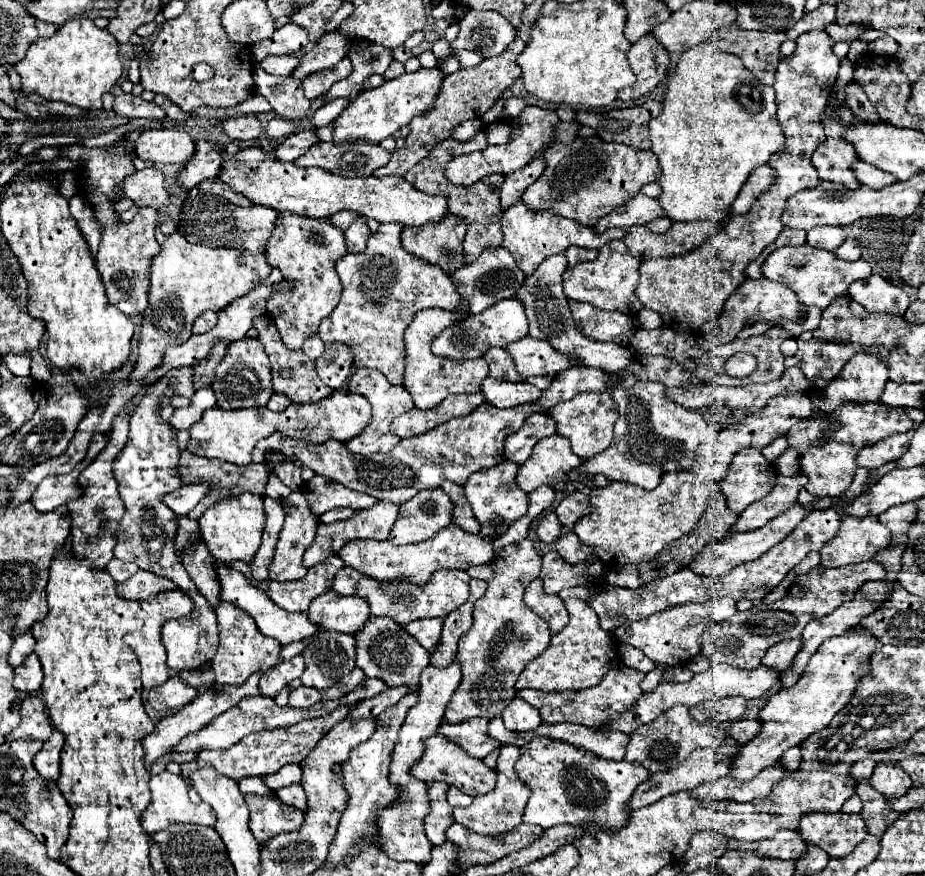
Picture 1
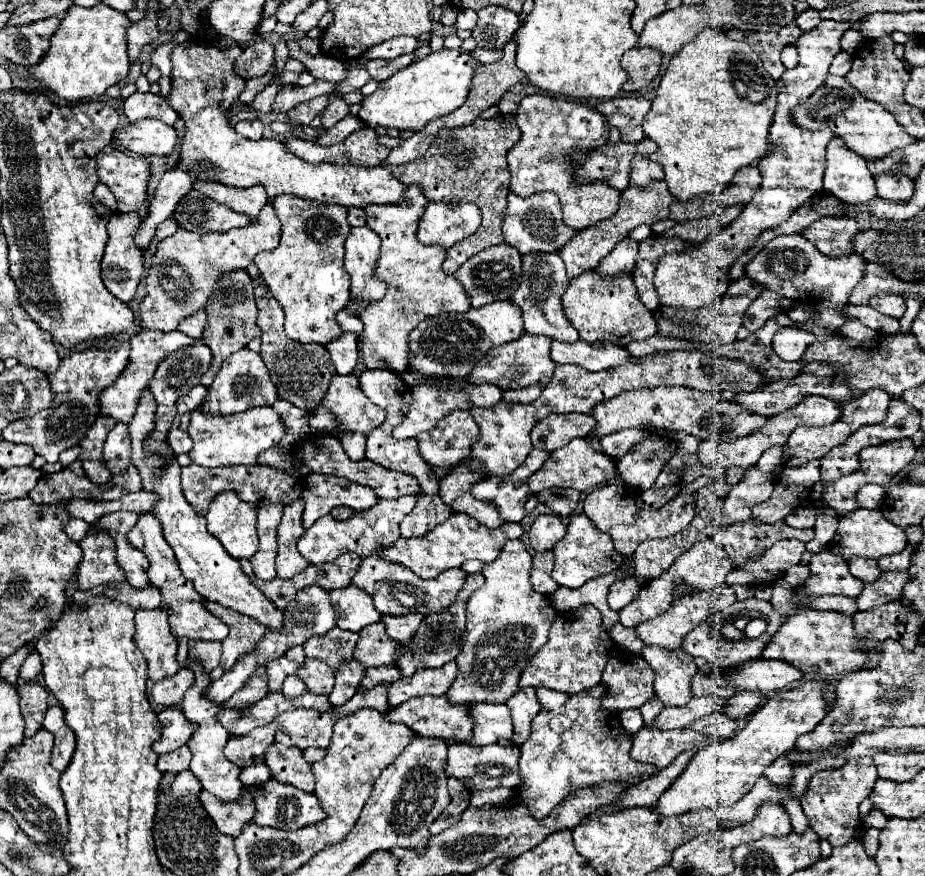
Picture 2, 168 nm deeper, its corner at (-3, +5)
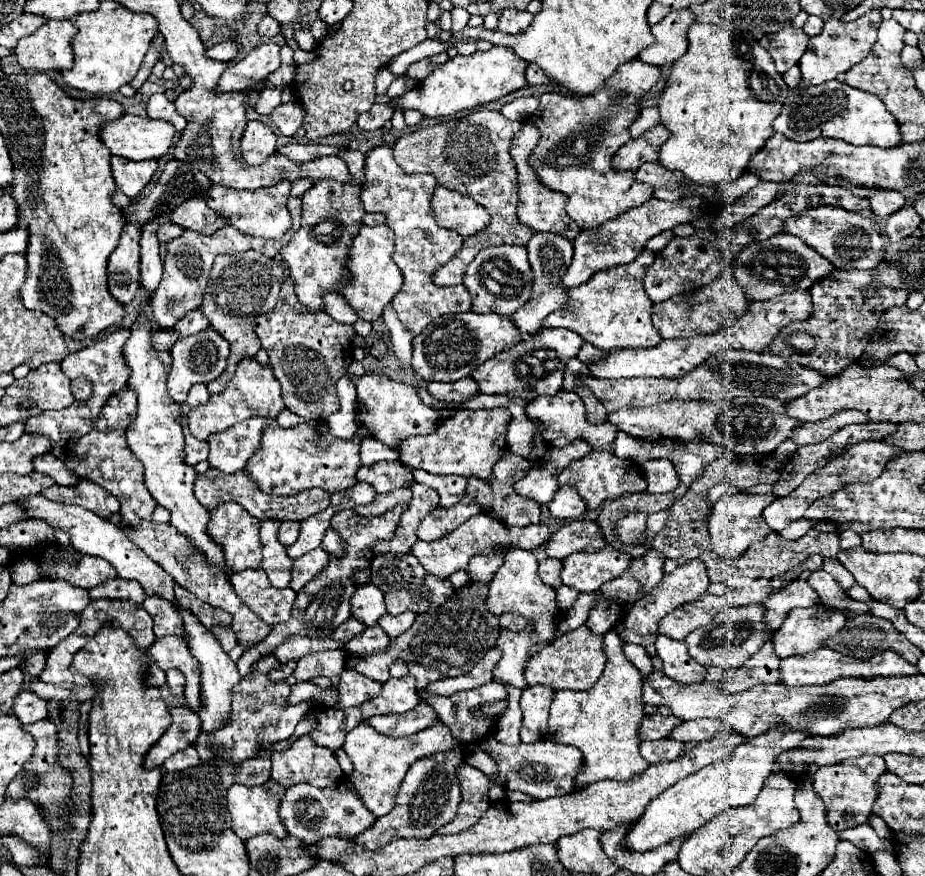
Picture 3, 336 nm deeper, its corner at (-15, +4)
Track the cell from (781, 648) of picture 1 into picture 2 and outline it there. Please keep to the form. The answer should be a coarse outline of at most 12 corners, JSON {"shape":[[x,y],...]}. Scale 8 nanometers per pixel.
{"shape":[[789,616],[763,650],[807,676],[861,670],[853,620]]}

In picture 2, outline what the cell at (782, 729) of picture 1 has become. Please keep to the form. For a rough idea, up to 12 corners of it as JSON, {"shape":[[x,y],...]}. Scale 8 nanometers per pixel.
{"shape":[[821,680],[695,752],[651,810],[735,804],[823,720]]}

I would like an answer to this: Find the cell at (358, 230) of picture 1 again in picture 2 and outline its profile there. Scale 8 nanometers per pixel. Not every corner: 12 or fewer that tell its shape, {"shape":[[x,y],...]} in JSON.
{"shape":[[351,228],[345,268],[351,298],[381,300],[387,284],[375,276],[381,238]]}

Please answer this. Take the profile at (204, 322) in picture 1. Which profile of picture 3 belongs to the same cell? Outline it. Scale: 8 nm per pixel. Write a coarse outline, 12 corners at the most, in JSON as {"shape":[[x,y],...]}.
{"shape":[[201,309],[189,311],[173,329],[183,337],[209,327]]}

